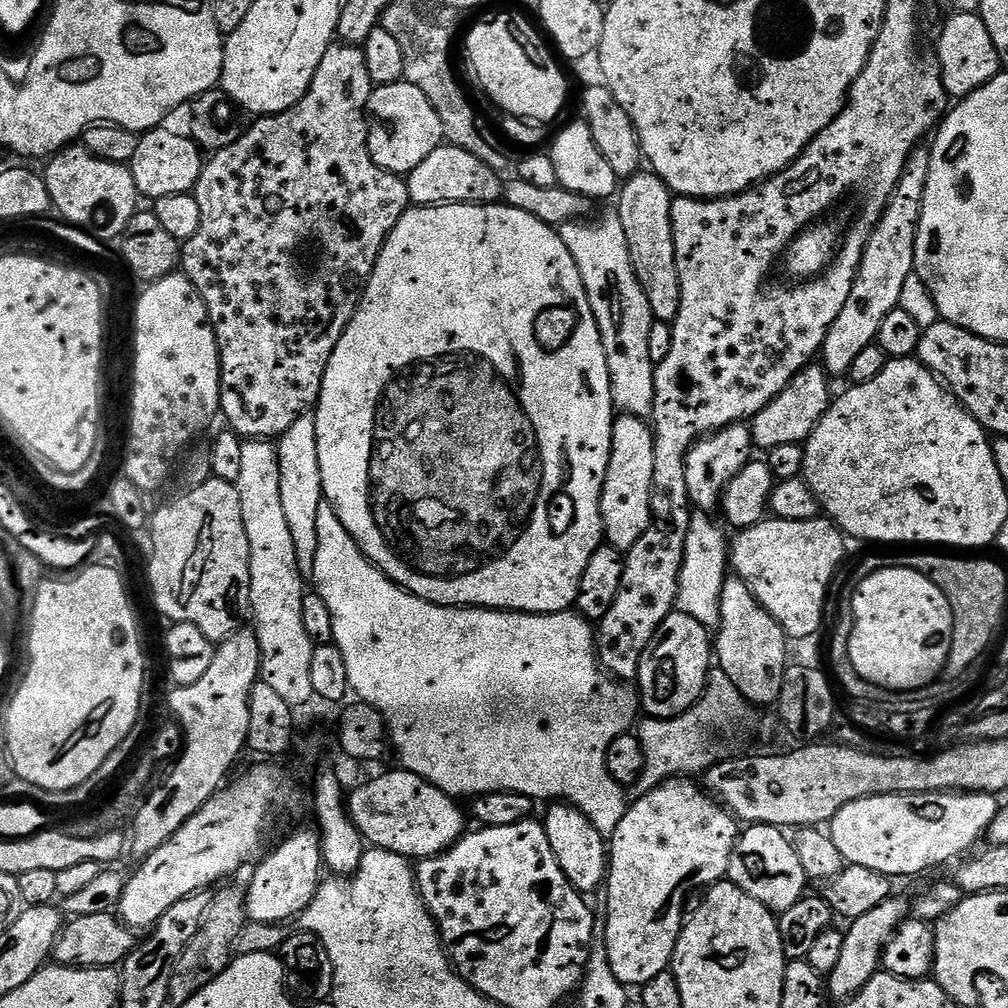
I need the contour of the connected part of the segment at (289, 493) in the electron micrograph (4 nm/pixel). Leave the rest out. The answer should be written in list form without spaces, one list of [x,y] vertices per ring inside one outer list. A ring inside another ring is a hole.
[[[312,414],[300,416],[278,437],[276,444],[278,454],[278,470],[280,471],[280,485],[282,486],[282,510],[286,514],[286,523],[290,525],[290,534],[294,538],[294,550],[298,553],[298,566],[301,576],[311,577],[314,570],[314,554],[318,554],[318,506],[325,503],[322,474],[318,466],[318,430],[316,417]]]

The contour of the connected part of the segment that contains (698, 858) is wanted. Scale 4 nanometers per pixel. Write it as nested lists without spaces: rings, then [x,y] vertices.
[[[692,778],[667,780],[645,796],[631,801],[628,813],[610,837],[606,877],[608,920],[603,921],[604,943],[608,945],[610,970],[614,970],[618,982],[625,986],[643,986],[650,978],[658,978],[658,974],[669,971],[680,929],[686,923],[684,899],[695,888],[721,883],[727,877],[737,835],[736,817],[711,795],[705,794]]]

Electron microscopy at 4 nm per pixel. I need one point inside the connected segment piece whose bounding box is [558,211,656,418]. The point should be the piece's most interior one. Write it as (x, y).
(618, 302)

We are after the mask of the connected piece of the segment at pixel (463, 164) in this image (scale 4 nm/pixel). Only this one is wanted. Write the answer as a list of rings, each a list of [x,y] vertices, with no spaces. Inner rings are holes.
[[[441,146],[433,150],[414,171],[407,173],[408,198],[416,206],[438,204],[494,204],[504,195],[501,173],[490,170],[486,162],[466,154],[466,150]]]

